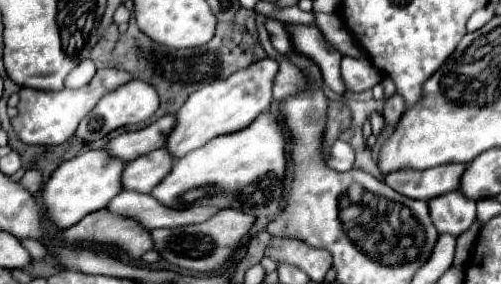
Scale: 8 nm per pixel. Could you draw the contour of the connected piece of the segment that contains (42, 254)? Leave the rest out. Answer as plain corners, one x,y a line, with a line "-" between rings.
26,239
26,241
22,241
22,243
24,243
24,247
28,247
32,259
36,259
36,261
44,261
44,259
46,259
48,253
46,253
46,249
42,247
42,243
32,241
32,239

